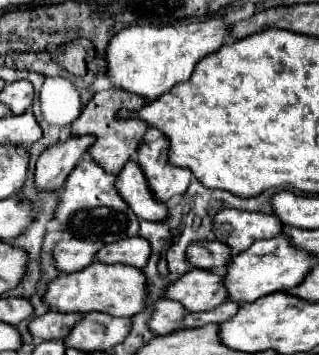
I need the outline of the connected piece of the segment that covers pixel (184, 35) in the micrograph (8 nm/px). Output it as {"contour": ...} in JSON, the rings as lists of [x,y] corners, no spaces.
{"contour":[[[220,18],[212,20],[177,22],[158,26],[155,24],[134,25],[120,30],[106,46],[106,76],[112,86],[130,94],[142,96],[148,102],[166,94],[178,82],[186,82],[194,72],[200,58],[218,50],[228,40],[230,24]]]}

